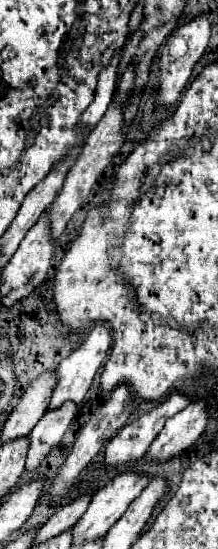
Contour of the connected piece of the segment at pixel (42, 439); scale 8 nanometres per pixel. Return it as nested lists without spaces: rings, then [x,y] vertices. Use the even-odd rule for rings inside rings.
[[[65,401],[61,409],[49,409],[39,419],[39,423],[29,435],[31,447],[27,453],[27,465],[25,465],[27,471],[37,469],[37,465],[47,457],[47,453],[59,445],[71,419],[75,417],[75,411],[77,411],[77,405],[73,405],[73,401]]]

